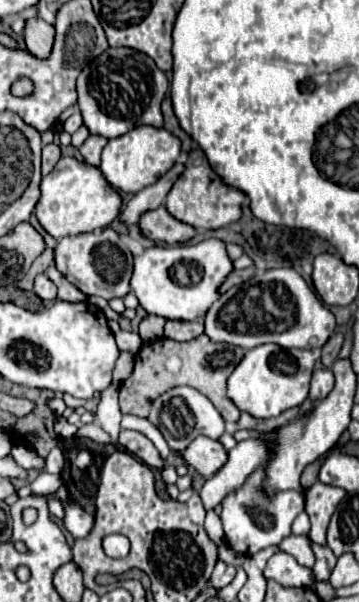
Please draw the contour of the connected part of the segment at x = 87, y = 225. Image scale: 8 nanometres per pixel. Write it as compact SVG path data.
M61 157L55 169L41 179L41 197L35 207L35 215L41 227L55 239L65 235L77 235L107 227L119 213L121 197L105 181L97 167L77 161L75 157Z

